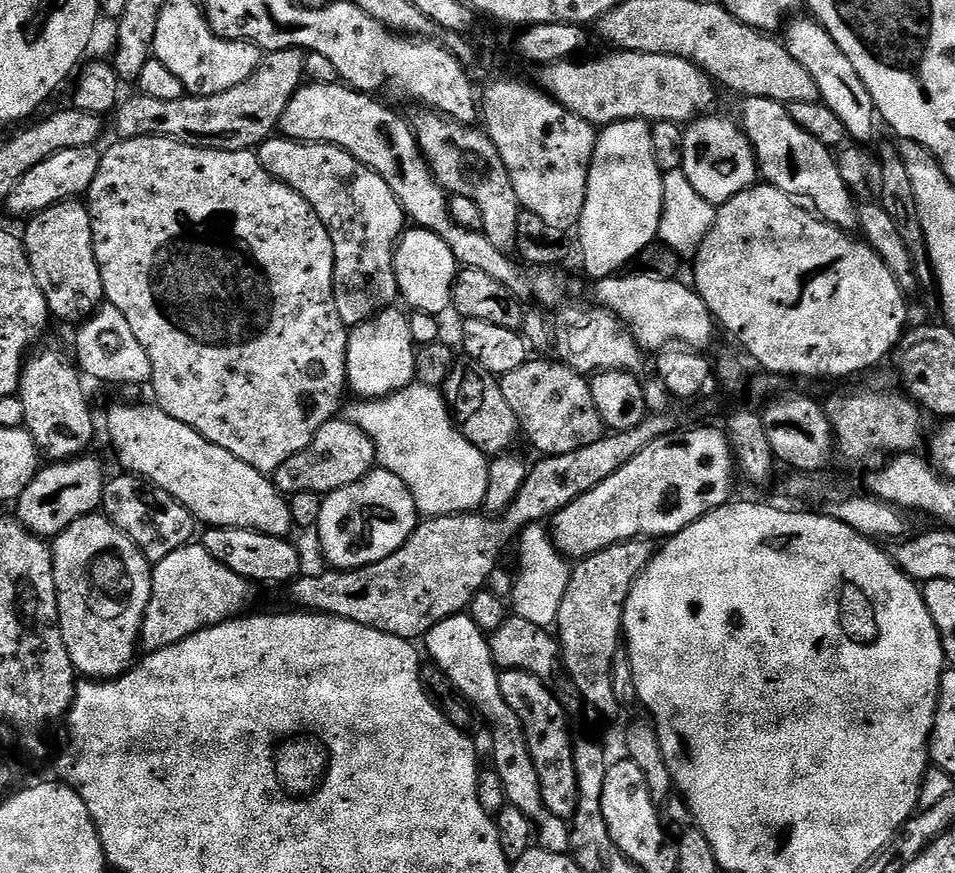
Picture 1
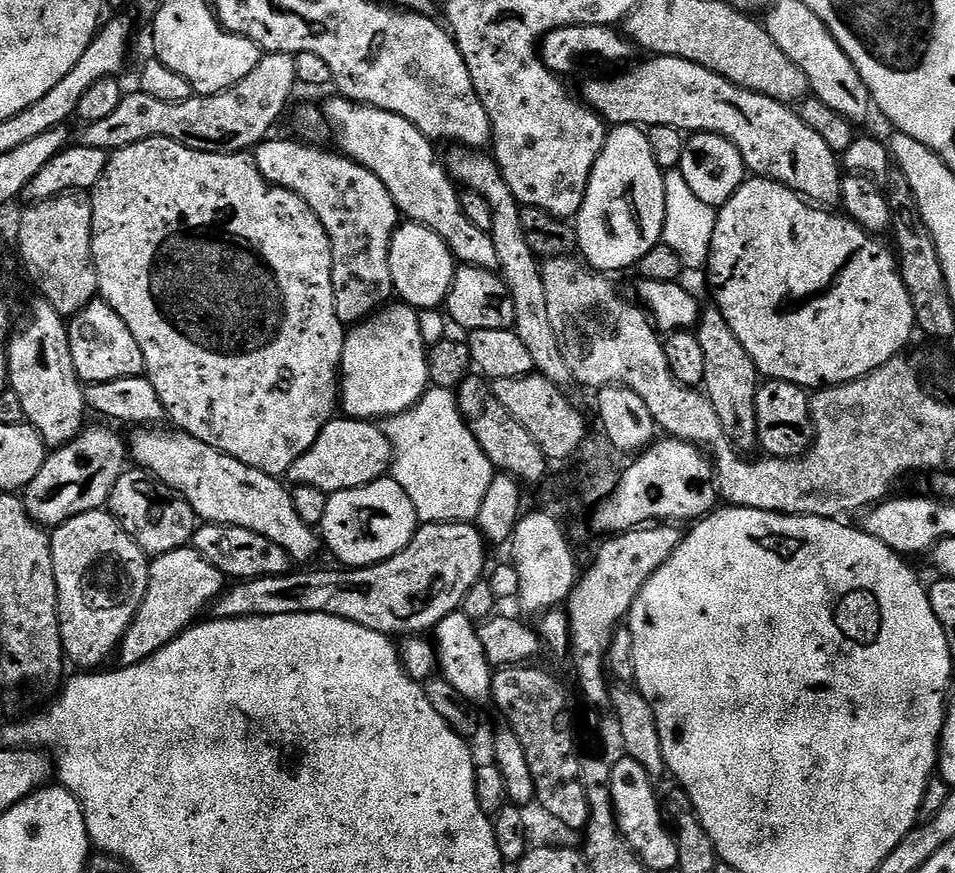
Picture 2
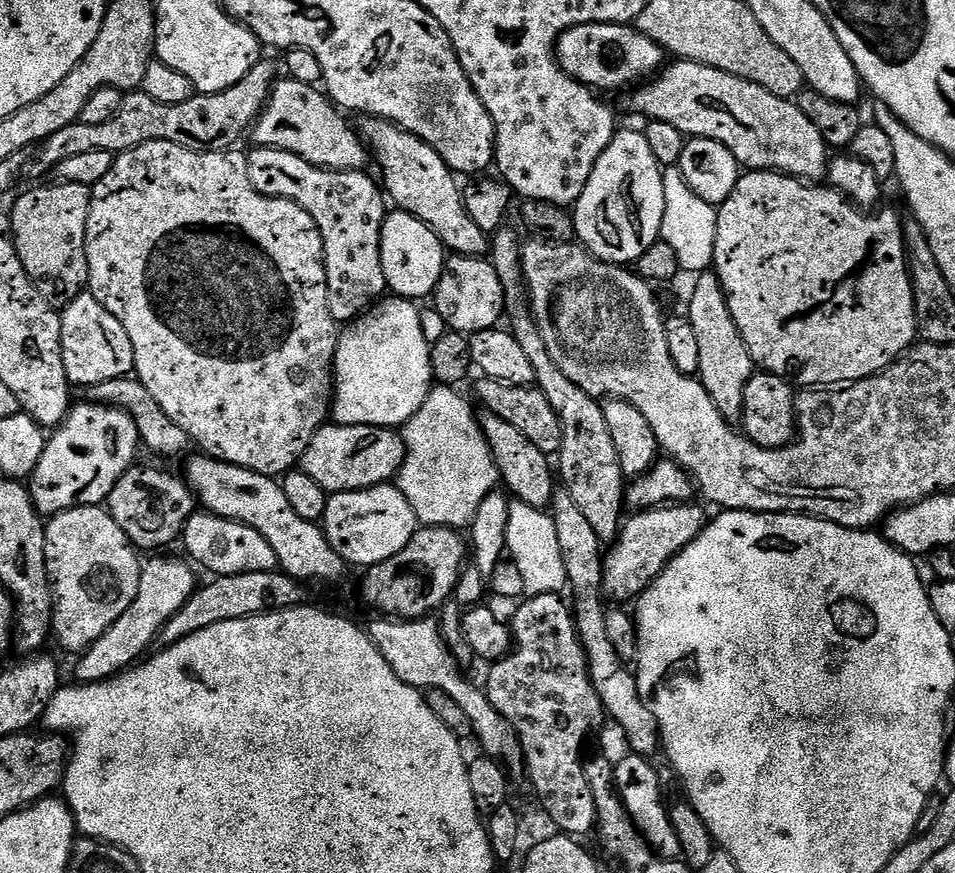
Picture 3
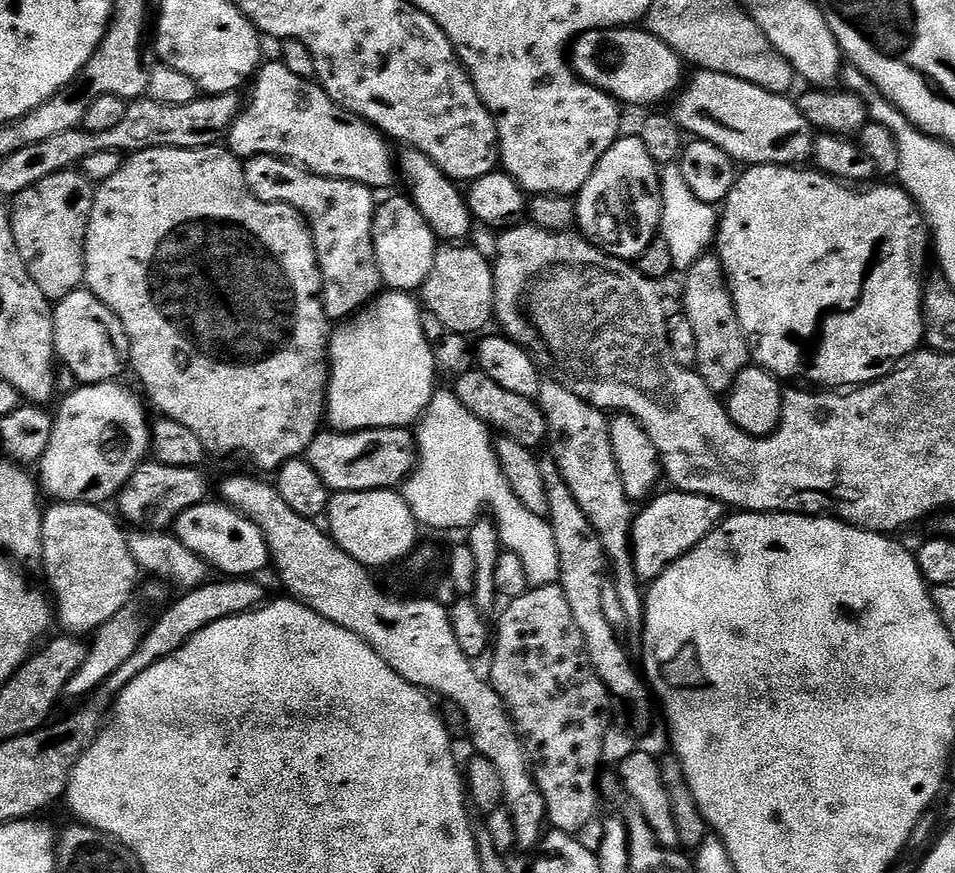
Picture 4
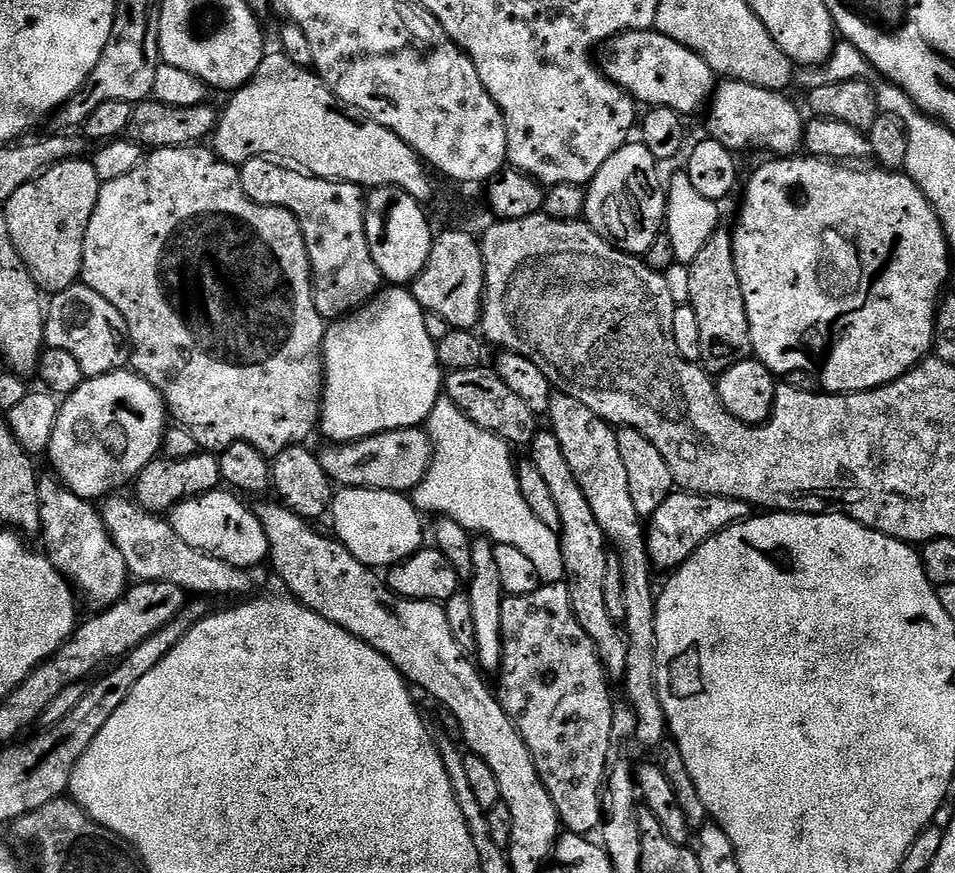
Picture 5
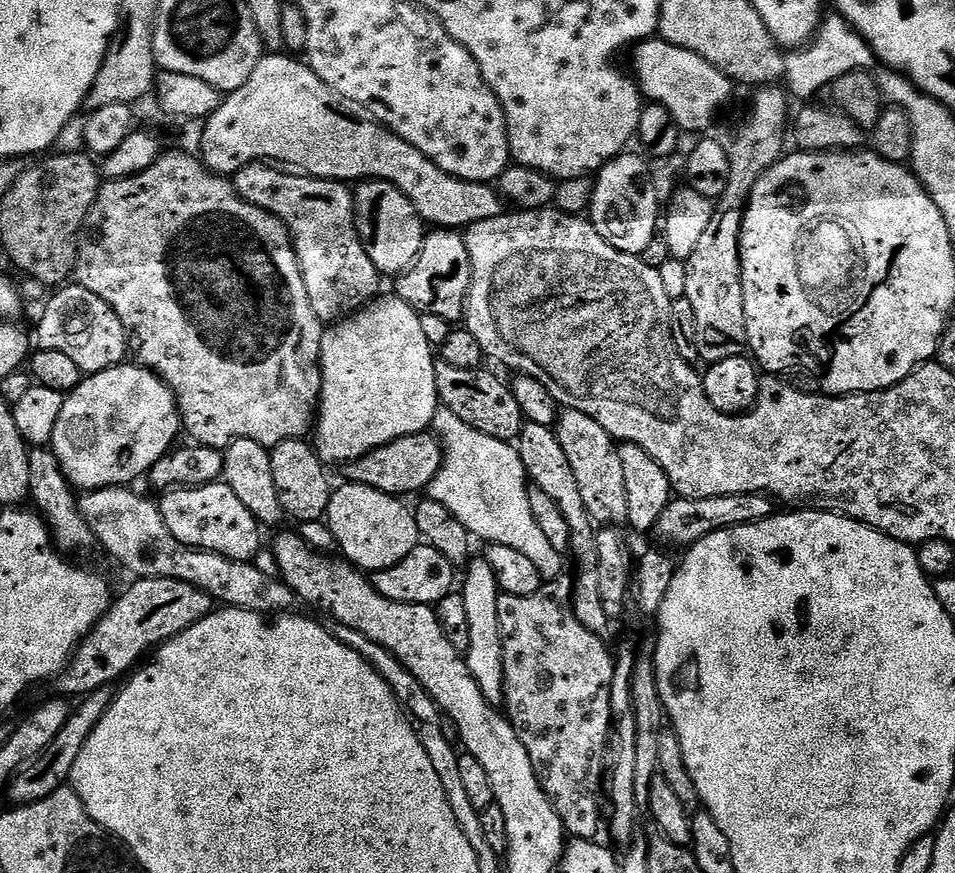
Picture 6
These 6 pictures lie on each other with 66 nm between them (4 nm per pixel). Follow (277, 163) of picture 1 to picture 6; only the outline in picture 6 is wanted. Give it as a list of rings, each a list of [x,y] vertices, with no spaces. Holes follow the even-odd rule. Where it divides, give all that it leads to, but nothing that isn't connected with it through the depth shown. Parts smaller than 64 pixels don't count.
[[[268,162],[248,164],[234,177],[236,195],[278,217],[292,235],[292,245],[302,270],[302,282],[306,282],[306,294],[310,294],[310,306],[321,322],[335,322],[360,311],[364,305],[375,300],[381,291],[382,273],[370,262],[370,254],[360,241],[356,228],[356,202],[354,192],[347,183],[338,180],[319,180],[317,176],[297,174]]]

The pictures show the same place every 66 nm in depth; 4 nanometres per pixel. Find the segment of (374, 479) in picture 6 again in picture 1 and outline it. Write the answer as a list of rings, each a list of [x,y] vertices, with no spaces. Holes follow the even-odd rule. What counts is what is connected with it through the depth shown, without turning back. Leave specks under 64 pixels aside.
[[[337,418],[326,422],[322,430],[310,442],[304,452],[294,454],[294,458],[286,458],[282,466],[274,474],[274,483],[281,493],[319,492],[327,494],[336,488],[345,488],[377,467],[376,446],[371,438],[348,418]]]

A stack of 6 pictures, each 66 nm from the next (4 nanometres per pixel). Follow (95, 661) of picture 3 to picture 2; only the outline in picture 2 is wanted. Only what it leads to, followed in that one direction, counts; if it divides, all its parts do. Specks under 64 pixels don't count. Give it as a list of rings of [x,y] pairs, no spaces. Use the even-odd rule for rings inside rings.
[[[195,547],[179,548],[170,554],[155,557],[148,565],[148,585],[142,606],[120,639],[119,663],[124,666],[137,664],[153,656],[160,648],[165,648],[175,636],[181,636],[203,617],[200,615],[206,612],[225,587],[224,573],[202,558]]]

